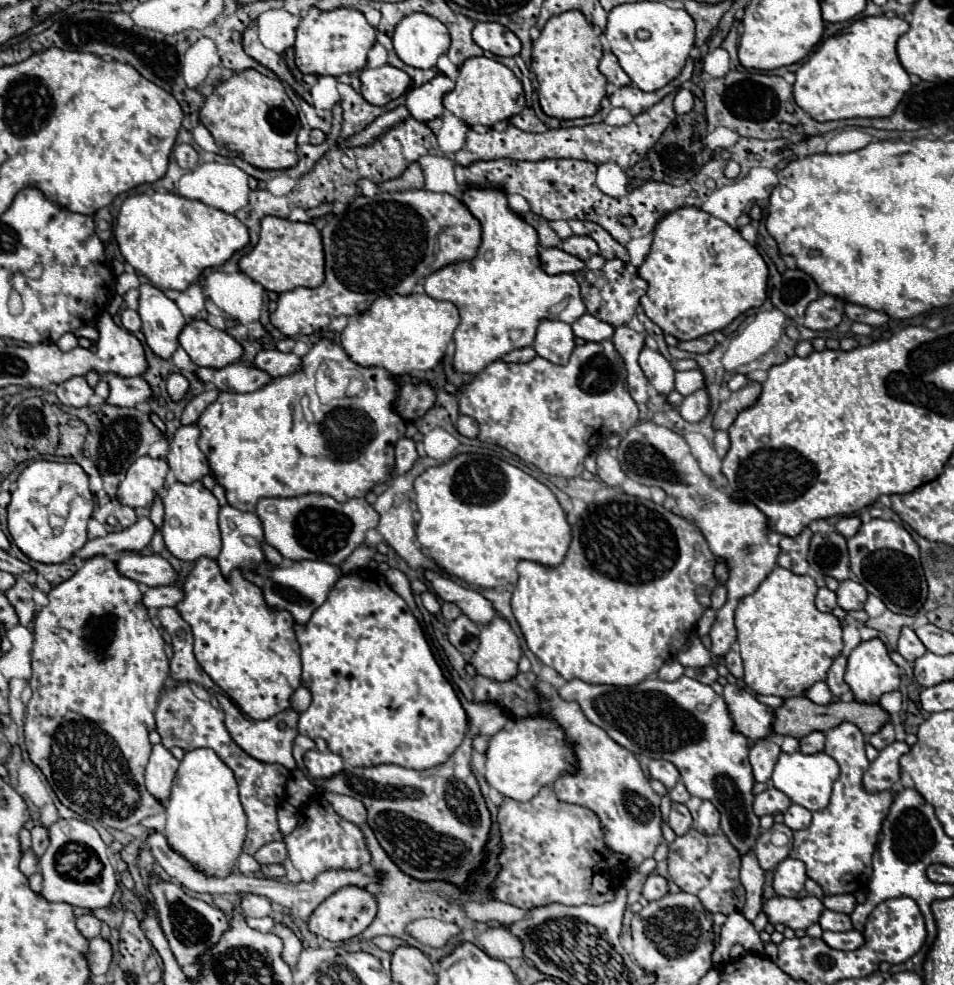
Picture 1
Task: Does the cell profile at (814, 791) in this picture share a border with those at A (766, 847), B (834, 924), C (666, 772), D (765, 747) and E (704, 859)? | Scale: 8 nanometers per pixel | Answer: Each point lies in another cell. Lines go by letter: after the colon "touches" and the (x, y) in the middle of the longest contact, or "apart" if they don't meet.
A: apart
B: apart
C: apart
D: touches (773, 767)
E: apart

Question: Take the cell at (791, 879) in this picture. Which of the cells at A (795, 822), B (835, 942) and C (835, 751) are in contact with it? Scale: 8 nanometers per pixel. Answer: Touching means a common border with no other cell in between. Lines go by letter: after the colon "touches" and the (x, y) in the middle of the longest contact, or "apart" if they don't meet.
A: apart
B: apart
C: touches (802, 863)

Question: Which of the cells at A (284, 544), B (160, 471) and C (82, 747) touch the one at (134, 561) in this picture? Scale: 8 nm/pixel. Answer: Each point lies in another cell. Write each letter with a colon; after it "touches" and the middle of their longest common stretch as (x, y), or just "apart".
A: apart
B: apart
C: touches (125, 575)

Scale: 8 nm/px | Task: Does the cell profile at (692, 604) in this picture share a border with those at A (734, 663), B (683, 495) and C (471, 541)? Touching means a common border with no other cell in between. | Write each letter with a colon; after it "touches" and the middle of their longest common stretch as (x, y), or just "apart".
A: apart
B: touches (701, 532)
C: touches (542, 563)

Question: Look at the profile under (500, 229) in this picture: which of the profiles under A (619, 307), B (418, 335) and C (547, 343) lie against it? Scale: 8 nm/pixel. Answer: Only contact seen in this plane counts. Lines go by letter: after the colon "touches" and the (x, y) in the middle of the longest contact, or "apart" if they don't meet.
A: touches (582, 298)
B: touches (448, 301)
C: touches (548, 318)

